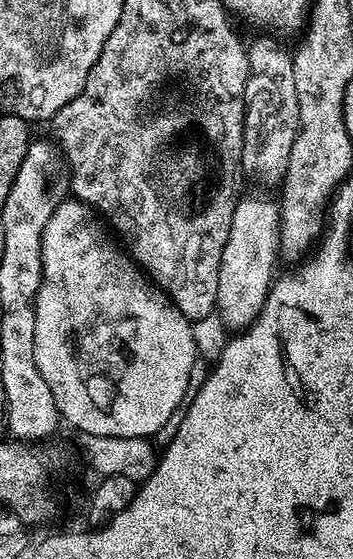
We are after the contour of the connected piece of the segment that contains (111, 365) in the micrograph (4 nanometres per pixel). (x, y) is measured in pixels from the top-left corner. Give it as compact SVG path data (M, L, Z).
M78 198L65 199L59 203L57 210L53 210L43 239L43 285L39 288L36 302L38 320L37 330L35 331L35 353L37 354L41 374L47 379L49 386L53 390L60 417L66 423L68 420L75 427L75 430L95 435L109 435L112 438L155 438L155 435L171 419L173 419L172 421L176 419L177 413L184 407L185 401L192 391L191 375L195 372L195 360L197 361L195 329L192 321L181 314L181 310L173 303L170 296L135 263L134 259L124 249L123 253L111 241L110 234L112 235L105 227L104 221L97 215L95 209Z

